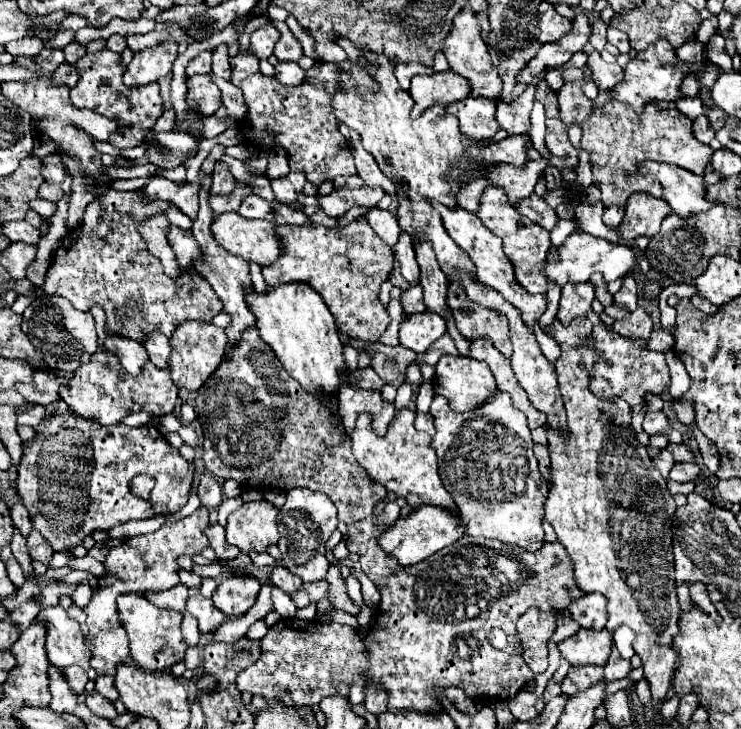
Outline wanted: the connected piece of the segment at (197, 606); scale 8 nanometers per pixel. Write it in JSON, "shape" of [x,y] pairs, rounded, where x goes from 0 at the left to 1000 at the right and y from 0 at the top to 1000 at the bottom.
{"shape":[[[271,813],[258,816],[252,822],[252,838],[269,852],[269,866],[274,871],[287,868],[304,852],[304,844],[298,844],[298,838],[293,838],[293,833],[287,833],[287,824],[274,819]]]}

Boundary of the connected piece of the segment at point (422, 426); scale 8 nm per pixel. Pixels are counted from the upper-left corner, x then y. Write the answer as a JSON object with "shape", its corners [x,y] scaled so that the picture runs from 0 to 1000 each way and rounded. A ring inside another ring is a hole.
{"shape":[[[563,567],[560,586],[563,586],[565,591],[574,591],[574,594],[579,594],[582,599],[587,597],[587,586],[584,586],[584,572],[582,572],[582,567]]]}

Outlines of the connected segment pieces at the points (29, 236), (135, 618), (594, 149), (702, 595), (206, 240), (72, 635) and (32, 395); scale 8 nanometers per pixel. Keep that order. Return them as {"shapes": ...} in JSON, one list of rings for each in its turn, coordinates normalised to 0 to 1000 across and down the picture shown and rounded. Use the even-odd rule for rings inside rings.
{"shapes":[[[[31,300],[31,303],[15,303],[15,306],[7,306],[4,322],[12,325],[15,331],[31,331],[31,333],[45,336],[45,339],[53,339],[53,331],[55,331],[55,320],[53,320],[53,314],[47,314],[45,309],[39,309],[34,300]]],[[[169,813],[169,816],[158,819],[158,841],[161,841],[163,857],[171,866],[177,901],[185,915],[190,915],[196,920],[220,920],[250,904],[252,885],[242,866],[242,857],[244,857],[242,838],[217,835],[217,833],[209,833],[206,827],[201,827],[193,816]]],[[[822,139],[814,147],[803,150],[787,169],[787,193],[784,202],[798,215],[800,251],[814,265],[816,281],[841,284],[850,267],[862,262],[879,262],[884,248],[884,262],[892,265],[892,254],[881,243],[870,243],[860,235],[868,221],[906,224],[933,235],[935,240],[949,240],[954,224],[960,221],[962,204],[943,196],[933,182],[933,163],[924,160],[911,141],[881,139],[870,144],[865,160],[846,141]]],[[[941,797],[941,800],[933,802],[933,824],[935,824],[941,833],[946,833],[946,838],[954,838],[954,844],[957,844],[965,855],[973,855],[973,846],[968,844],[968,835],[965,835],[965,830],[960,827],[960,822],[957,822],[957,816],[954,816],[951,800]]],[[[274,243],[271,248],[271,257],[269,257],[269,295],[266,300],[260,303],[260,311],[258,311],[258,320],[263,325],[263,331],[269,333],[269,342],[274,347],[274,353],[263,355],[263,369],[271,372],[271,380],[277,380],[282,385],[282,391],[287,394],[287,399],[293,402],[296,413],[301,416],[301,427],[312,432],[312,446],[304,451],[306,457],[306,468],[309,473],[314,476],[317,471],[325,468],[325,460],[331,451],[341,449],[344,446],[344,435],[341,429],[336,427],[333,416],[331,416],[331,405],[333,405],[333,396],[339,391],[339,380],[336,380],[336,361],[331,361],[331,355],[304,344],[287,325],[285,320],[285,306],[287,306],[287,287],[282,284],[282,259],[285,259],[285,243]]],[[[61,833],[50,849],[63,857],[63,898],[72,912],[93,915],[107,912],[115,920],[120,918],[120,890],[115,888],[115,874],[107,863],[107,855],[99,852],[85,833]]],[[[47,509],[42,525],[23,525],[23,539],[39,553],[66,556],[80,547],[80,531],[90,528],[90,520],[74,520],[63,509]]]]}

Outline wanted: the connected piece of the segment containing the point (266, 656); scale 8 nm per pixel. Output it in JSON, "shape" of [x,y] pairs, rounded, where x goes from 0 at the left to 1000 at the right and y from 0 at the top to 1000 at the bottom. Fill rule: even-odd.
{"shape":[[[395,846],[379,849],[374,857],[363,860],[360,871],[352,877],[352,901],[325,920],[320,942],[323,948],[352,951],[358,959],[377,959],[377,953],[387,948],[395,967],[404,973],[409,967],[428,967],[436,956],[471,953],[479,926],[493,931],[493,920],[498,920],[493,885],[476,860]]]}

